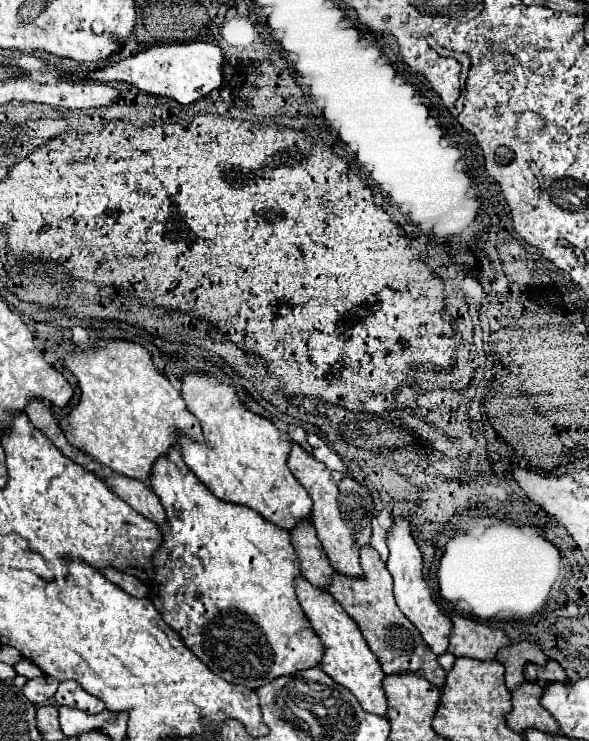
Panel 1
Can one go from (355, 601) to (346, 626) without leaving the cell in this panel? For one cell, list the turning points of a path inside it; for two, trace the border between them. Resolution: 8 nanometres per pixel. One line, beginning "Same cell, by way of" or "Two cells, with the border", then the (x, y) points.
Two cells, with the border (328, 592), (341, 604), (345, 612), (357, 622), (363, 633), (363, 638), (367, 641), (371, 652), (379, 659), (383, 672), (386, 675)

